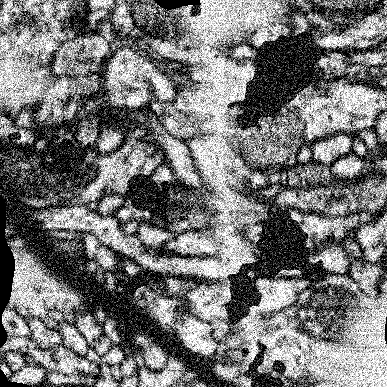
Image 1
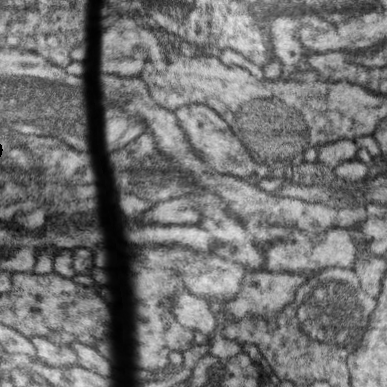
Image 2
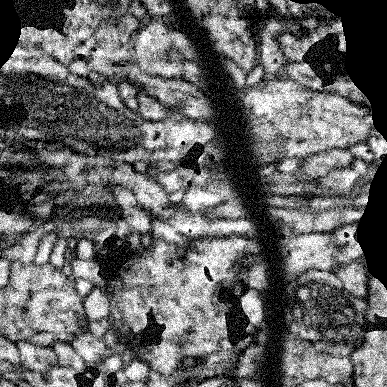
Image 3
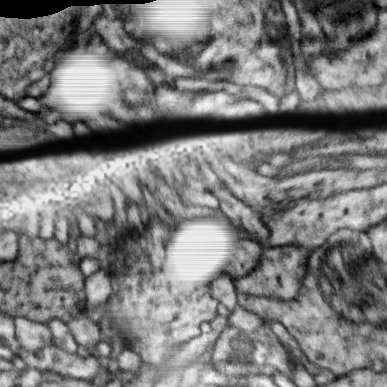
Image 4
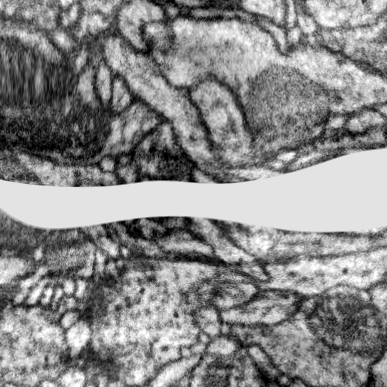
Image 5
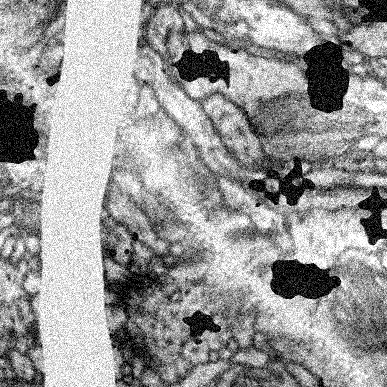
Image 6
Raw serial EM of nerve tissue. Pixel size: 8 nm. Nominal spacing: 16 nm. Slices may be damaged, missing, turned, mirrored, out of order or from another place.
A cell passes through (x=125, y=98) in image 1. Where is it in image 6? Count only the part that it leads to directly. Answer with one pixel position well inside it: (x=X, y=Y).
(x=168, y=18)

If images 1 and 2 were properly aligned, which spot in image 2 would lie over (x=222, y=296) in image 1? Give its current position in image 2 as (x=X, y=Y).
(x=211, y=268)

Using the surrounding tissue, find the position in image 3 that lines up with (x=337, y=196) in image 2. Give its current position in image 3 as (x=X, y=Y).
(x=318, y=203)

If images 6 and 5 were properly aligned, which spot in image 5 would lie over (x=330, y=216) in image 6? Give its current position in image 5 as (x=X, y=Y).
(x=315, y=260)

